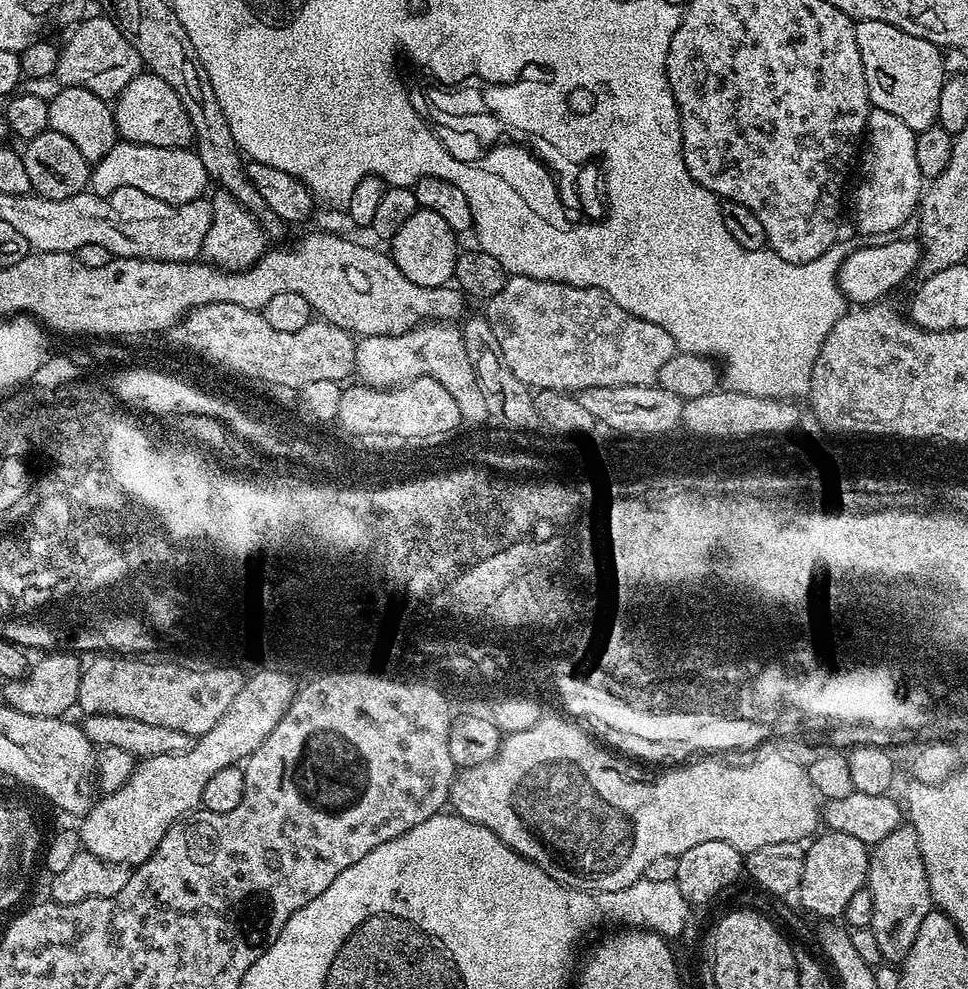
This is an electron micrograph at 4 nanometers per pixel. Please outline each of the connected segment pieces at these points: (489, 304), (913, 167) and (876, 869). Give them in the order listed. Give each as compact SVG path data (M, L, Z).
M509 275L506 286L486 302L486 315L492 327L491 339L506 366L529 388L549 388L555 392L579 394L588 388L656 384L662 366L678 350L674 338L654 322L646 322L618 306L597 288L579 288L553 280Z
M873 107L869 111L866 143L863 145L862 159L859 161L860 181L856 184L856 193L853 196L851 193L850 196L852 216L856 219L856 228L862 235L872 236L868 238L884 238L894 234L898 226L902 226L907 220L913 219L922 199L922 177L918 170L918 158L914 155L915 145L916 133L910 126L906 126L906 122L902 122L902 118L894 118L894 114L886 114L886 110L878 107Z
M910 822L900 823L892 833L886 834L886 838L882 838L882 842L871 845L866 887L873 898L870 927L884 960L903 962L918 936L922 918L934 911L930 882L922 862L922 850L918 846L918 830L914 830Z

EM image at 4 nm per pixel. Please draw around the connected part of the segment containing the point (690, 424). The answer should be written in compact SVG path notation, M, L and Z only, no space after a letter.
M717 390L710 394L702 394L702 398L685 400L682 424L694 435L705 436L708 442L727 442L737 437L737 433L788 428L796 418L797 411L793 401L770 400L731 390Z

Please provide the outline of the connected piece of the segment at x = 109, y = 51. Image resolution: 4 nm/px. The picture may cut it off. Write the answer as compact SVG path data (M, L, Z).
M107 15L91 16L79 21L75 25L72 37L62 44L58 66L54 66L54 74L50 74L50 78L25 79L22 84L23 91L49 101L63 88L85 88L112 102L135 76L140 75L142 65L138 50L134 50L134 46L126 42L116 21Z

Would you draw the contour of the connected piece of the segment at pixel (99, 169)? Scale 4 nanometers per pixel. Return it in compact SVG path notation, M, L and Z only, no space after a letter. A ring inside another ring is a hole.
M117 142L110 154L95 161L90 172L90 188L98 196L107 197L112 194L108 192L116 192L119 188L133 188L136 192L145 192L152 200L165 200L168 206L201 199L205 195L204 187L209 184L206 166L202 166L195 151L127 142Z

